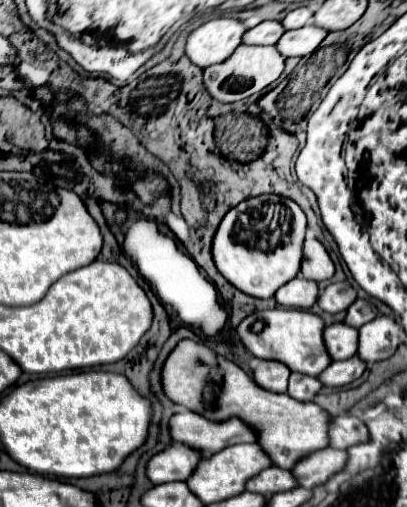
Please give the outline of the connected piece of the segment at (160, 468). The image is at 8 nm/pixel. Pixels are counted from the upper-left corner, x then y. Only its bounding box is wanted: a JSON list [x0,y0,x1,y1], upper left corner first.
[147,446,205,484]

